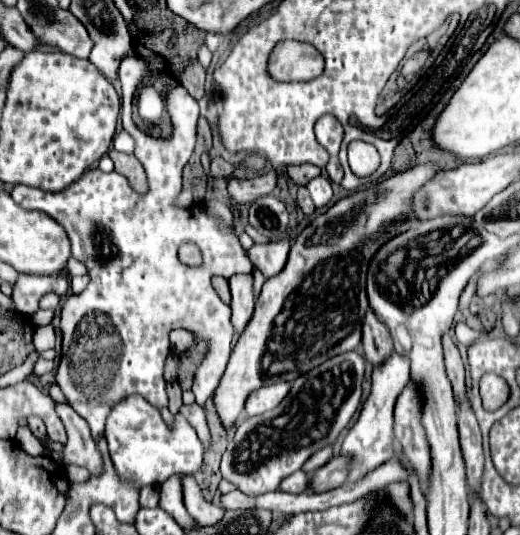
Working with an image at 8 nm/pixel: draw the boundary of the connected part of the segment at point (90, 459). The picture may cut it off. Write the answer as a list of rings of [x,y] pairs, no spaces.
[[[54,403],[54,407],[68,433],[68,443],[64,447],[64,465],[74,463],[88,469],[92,475],[102,475],[102,453],[92,439],[88,423],[68,403]]]

